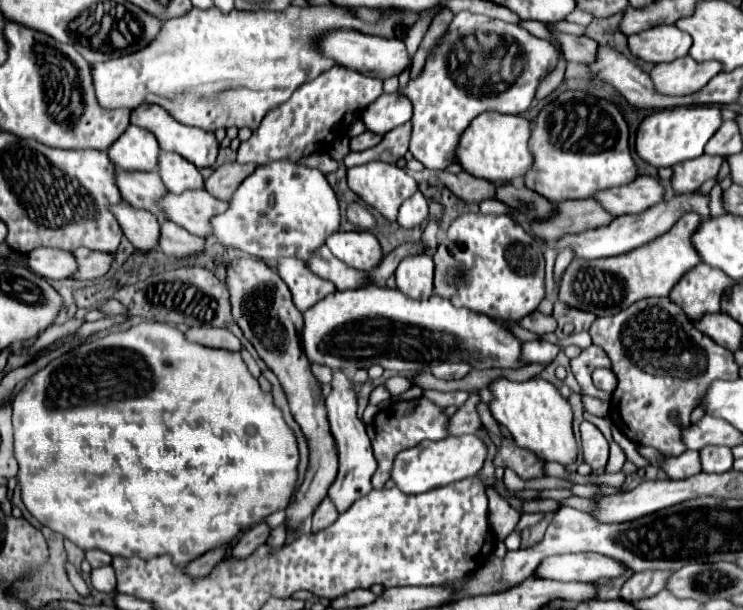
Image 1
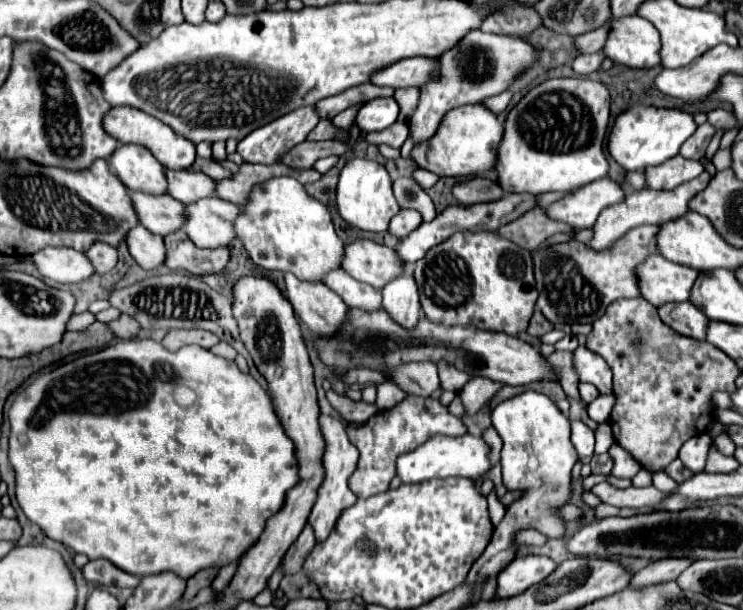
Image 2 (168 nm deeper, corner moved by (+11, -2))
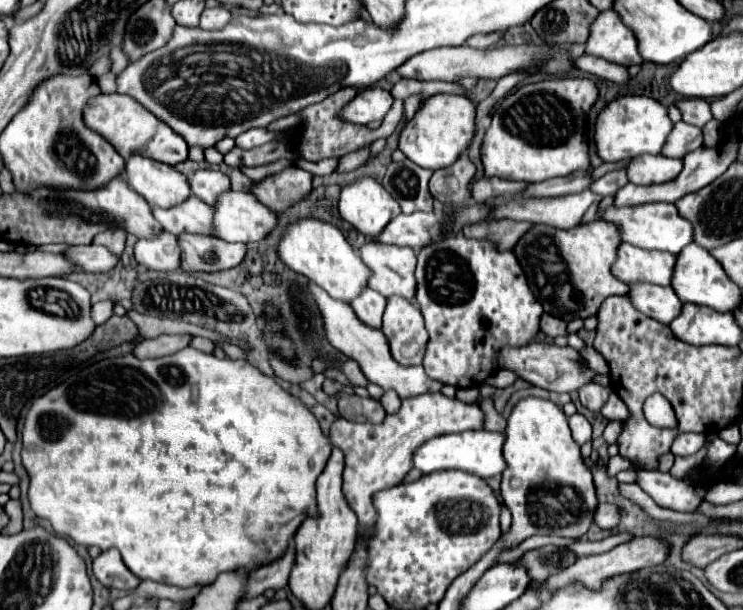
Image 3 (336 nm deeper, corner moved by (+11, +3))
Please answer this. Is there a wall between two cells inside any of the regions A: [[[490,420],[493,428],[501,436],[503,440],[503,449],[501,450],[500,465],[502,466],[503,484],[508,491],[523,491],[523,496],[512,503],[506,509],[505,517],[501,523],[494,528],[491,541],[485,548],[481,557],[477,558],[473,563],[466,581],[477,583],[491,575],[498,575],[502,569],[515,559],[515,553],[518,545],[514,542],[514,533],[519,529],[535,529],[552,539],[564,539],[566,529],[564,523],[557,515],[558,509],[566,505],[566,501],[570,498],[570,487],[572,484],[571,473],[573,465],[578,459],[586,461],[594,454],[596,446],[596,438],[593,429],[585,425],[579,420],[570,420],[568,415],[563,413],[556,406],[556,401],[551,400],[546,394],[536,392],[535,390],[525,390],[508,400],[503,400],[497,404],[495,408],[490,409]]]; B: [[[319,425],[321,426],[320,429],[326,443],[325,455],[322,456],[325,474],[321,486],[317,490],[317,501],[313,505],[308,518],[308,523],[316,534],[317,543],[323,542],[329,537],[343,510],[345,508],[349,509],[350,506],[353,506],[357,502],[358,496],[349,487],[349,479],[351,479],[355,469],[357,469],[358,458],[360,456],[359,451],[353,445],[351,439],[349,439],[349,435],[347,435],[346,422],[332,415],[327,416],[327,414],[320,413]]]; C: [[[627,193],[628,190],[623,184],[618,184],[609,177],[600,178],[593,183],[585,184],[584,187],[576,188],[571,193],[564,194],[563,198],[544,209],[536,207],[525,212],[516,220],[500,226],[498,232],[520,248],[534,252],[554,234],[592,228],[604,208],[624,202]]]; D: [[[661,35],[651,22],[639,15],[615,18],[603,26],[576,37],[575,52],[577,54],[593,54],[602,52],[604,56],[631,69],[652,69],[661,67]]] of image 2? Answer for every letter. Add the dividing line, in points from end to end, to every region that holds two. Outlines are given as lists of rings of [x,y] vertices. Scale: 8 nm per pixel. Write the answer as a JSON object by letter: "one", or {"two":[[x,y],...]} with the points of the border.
{"A":{"two":[[571,420],[569,422],[569,438],[578,458]]},"B":"one","C":{"two":[[544,208],[544,211],[553,219],[566,222],[576,230]]},"D":{"two":[[612,21],[602,46],[602,51]]}}

